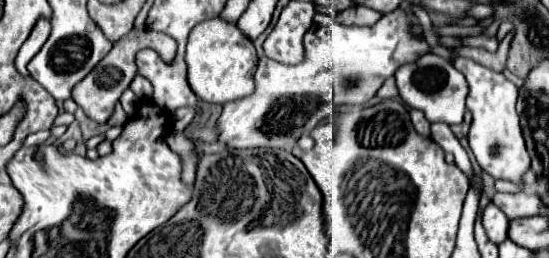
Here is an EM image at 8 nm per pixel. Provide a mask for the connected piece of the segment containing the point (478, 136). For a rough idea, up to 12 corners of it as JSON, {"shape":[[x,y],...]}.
{"shape":[[473,59],[469,147],[495,179],[523,185],[531,167],[517,87]]}

